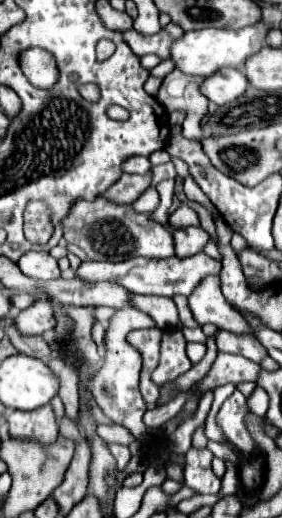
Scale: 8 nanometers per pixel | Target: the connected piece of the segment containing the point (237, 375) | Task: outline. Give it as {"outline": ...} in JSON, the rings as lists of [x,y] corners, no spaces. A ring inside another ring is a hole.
{"outline":[[[219,353],[209,373],[203,377],[203,381],[197,383],[197,389],[205,393],[207,389],[225,385],[225,383],[241,383],[241,381],[257,381],[257,371],[261,367],[245,357],[239,355],[227,355]]]}

